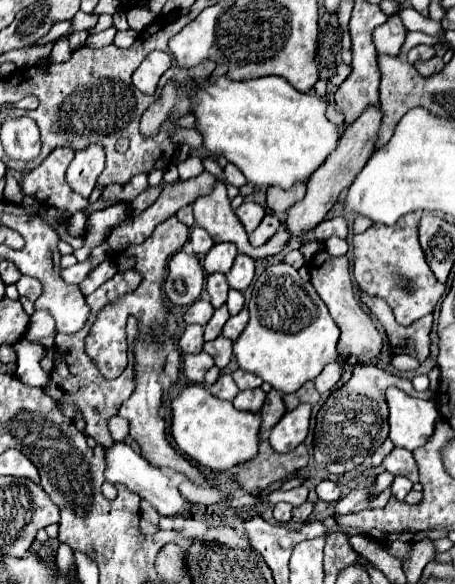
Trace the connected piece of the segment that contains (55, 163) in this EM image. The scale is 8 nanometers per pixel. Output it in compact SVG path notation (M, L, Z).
M70 147L54 149L42 161L40 167L36 167L34 171L24 175L22 191L28 197L34 197L34 199L38 199L42 203L54 205L58 209L66 209L66 211L70 211L70 215L76 213L78 209L86 209L88 213L92 213L96 209L104 209L106 205L112 205L114 201L104 203L102 199L98 199L92 205L92 203L88 203L88 199L78 197L78 193L74 193L68 187L68 183L64 179L64 173L66 173L66 167L70 165L72 157L74 157L74 151Z

